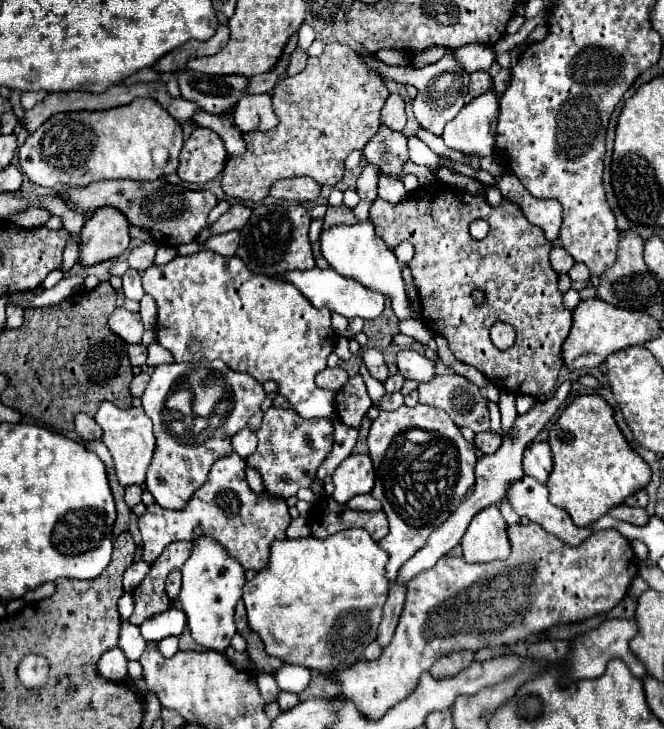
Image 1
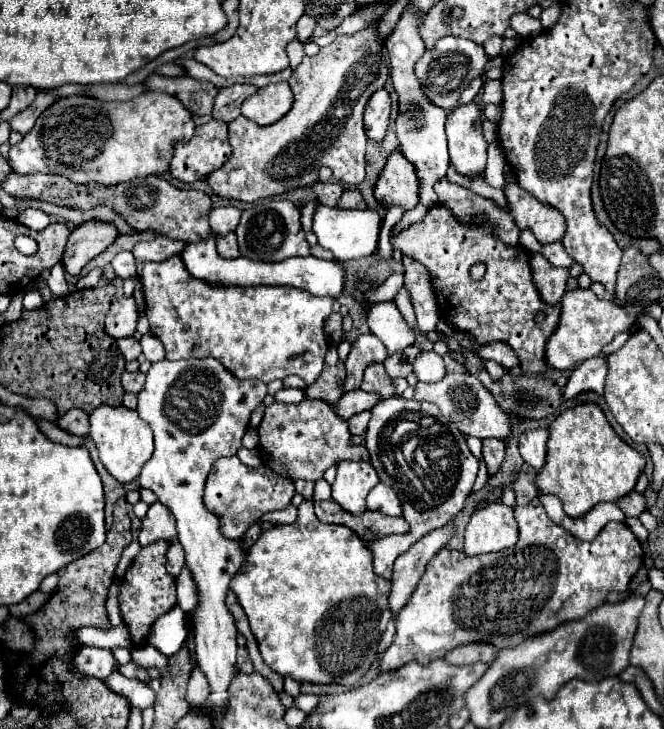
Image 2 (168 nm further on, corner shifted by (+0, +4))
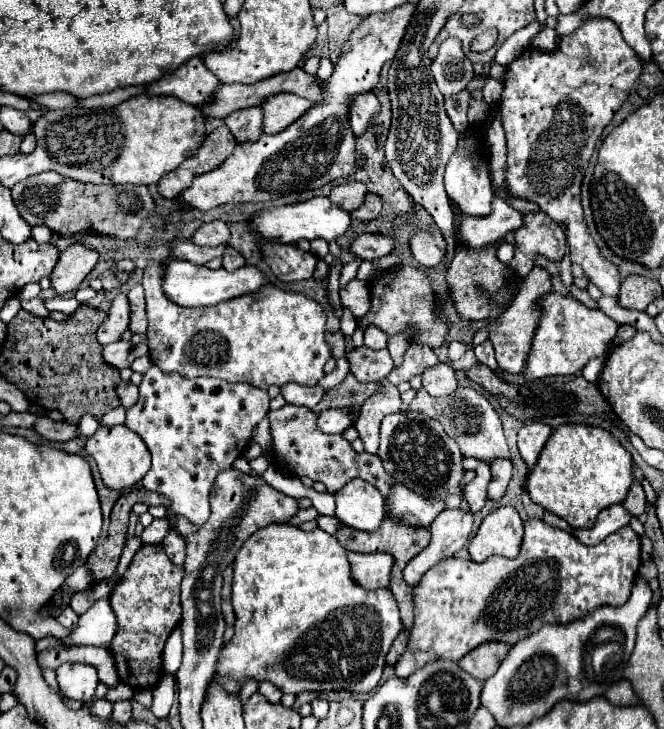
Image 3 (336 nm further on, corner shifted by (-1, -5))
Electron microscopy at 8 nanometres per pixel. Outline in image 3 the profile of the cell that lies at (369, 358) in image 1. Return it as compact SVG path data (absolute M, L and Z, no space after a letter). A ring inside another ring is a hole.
M386 378L378 384L380 384L378 392L362 404L360 416L354 424L364 442L366 452L370 452L370 454L376 454L376 448L378 448L378 432L380 432L382 416L402 410L402 400L400 400L398 388L388 384Z

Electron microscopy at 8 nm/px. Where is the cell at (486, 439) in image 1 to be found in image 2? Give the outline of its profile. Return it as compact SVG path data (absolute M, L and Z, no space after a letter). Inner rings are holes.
M485 439L483 455L485 455L485 465L489 469L489 475L495 475L501 469L501 463L505 459L505 443L499 439Z

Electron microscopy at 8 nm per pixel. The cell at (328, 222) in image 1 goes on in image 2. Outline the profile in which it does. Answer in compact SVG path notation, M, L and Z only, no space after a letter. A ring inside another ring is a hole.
M347 189L341 195L341 199L339 199L337 205L343 207L343 209L367 209L365 199L363 199L363 195L361 195L359 189Z

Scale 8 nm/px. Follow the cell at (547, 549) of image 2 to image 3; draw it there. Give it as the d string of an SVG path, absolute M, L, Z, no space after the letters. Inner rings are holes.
M534 518L524 522L524 542L514 560L490 556L480 564L460 558L438 562L414 588L414 624L408 646L394 664L396 674L400 678L410 676L418 668L424 668L428 662L436 662L440 658L456 662L476 646L492 640L514 646L526 636L538 632L544 624L568 624L584 618L600 606L622 606L630 596L632 582L636 580L640 568L642 550L638 540L640 538L634 534L634 530L624 526L606 536L606 540L602 540L598 546L586 546L580 544L572 534Z

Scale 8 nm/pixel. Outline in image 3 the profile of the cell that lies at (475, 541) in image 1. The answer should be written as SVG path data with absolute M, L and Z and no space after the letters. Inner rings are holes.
M502 506L482 520L468 546L470 558L474 562L484 562L492 554L514 558L520 552L522 534L524 530L518 512L512 506Z

